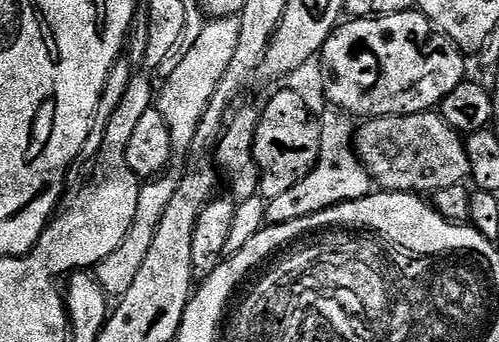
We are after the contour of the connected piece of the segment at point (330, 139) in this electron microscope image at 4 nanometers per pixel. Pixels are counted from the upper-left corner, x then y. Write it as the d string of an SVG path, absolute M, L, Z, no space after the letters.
M328 110L318 120L320 126L320 153L316 165L290 190L278 194L278 198L267 201L266 221L269 224L281 224L310 214L318 214L330 206L350 202L358 198L371 196L374 191L372 175L364 169L352 147L354 144L354 120L346 112Z

